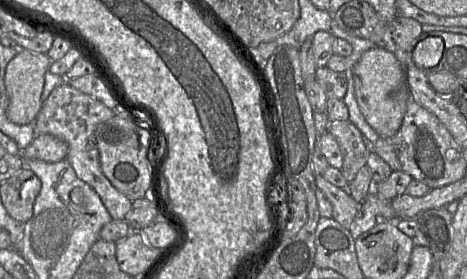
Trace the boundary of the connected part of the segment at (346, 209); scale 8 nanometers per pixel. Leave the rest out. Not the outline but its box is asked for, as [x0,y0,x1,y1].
[315,175,360,230]

